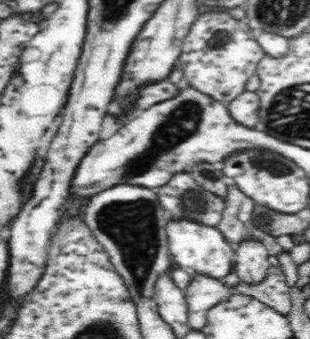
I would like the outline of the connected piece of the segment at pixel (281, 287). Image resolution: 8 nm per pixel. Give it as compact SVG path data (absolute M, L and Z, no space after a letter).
M272 267L268 270L267 276L259 283L247 285L240 283L233 289L232 293L246 294L260 300L263 304L275 307L278 311L286 313L291 310L291 295L289 286L285 281L285 275L280 267Z

